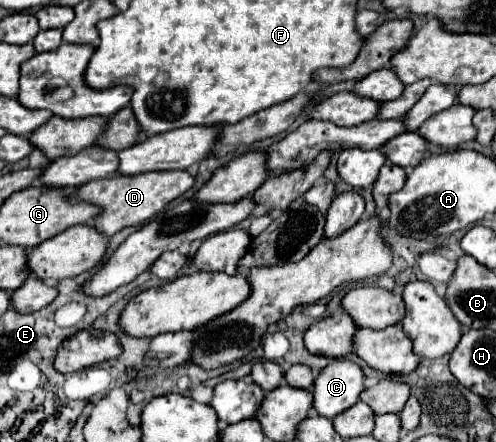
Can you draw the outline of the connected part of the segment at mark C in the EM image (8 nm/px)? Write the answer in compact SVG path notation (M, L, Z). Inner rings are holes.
M332 360L314 380L312 408L324 418L334 418L356 404L364 390L362 380L364 374L358 364L350 360Z

